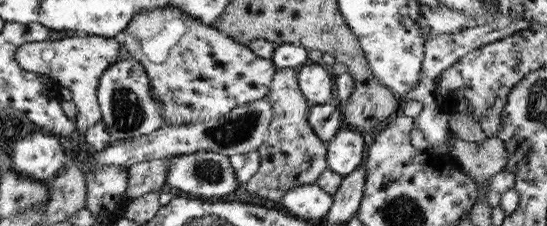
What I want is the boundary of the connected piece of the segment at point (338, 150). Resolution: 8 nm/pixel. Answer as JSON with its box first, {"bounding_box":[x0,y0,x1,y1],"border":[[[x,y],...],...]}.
{"bounding_box":[327,129,366,176],"border":[[[352,129],[352,132],[336,132],[336,136],[327,144],[327,168],[348,176],[354,172],[364,160],[366,140],[362,134]]]}

